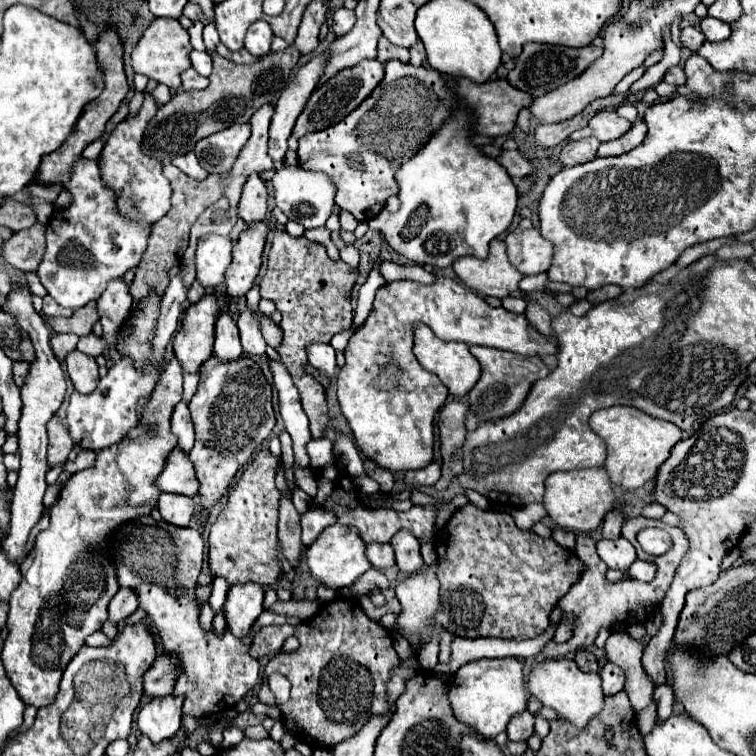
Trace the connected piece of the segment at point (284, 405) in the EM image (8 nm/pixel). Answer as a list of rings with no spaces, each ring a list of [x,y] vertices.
[[[270,361],[270,369],[274,375],[274,387],[278,389],[278,401],[280,401],[280,415],[284,419],[284,427],[292,435],[294,443],[294,461],[300,467],[308,467],[308,455],[306,455],[306,443],[312,439],[308,429],[308,417],[302,409],[300,395],[296,385],[292,383],[290,373],[282,363]]]

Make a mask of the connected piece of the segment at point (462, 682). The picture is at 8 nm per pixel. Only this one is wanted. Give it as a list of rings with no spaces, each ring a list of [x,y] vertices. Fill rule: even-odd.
[[[514,657],[504,659],[478,659],[462,665],[454,675],[450,687],[450,703],[454,715],[468,725],[474,725],[486,739],[494,739],[498,733],[506,731],[508,721],[528,709],[526,679],[522,663]]]

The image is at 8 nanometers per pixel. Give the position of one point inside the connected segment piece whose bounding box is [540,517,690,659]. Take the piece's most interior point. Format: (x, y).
(597, 603)

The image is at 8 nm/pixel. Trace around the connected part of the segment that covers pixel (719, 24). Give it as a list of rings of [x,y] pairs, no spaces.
[[[704,17],[700,23],[700,29],[706,37],[706,41],[722,41],[730,37],[730,25],[724,21],[718,21],[714,17]]]

